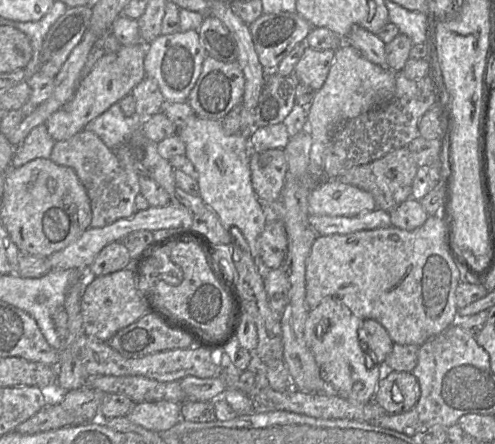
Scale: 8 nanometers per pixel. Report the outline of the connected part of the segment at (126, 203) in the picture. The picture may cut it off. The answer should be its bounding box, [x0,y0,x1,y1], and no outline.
[50,130,140,227]

